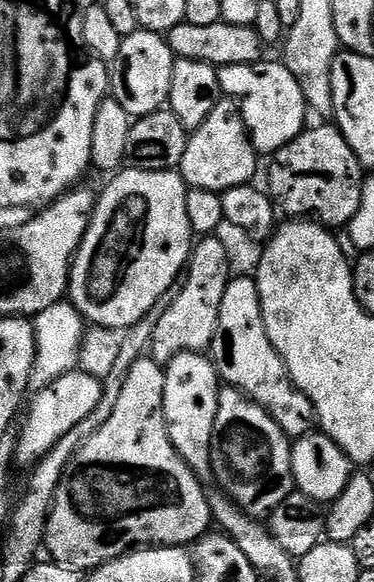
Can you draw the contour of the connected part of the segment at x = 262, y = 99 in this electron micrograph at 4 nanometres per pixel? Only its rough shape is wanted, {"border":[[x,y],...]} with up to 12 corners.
{"border":[[281,61],[223,66],[259,155],[307,129],[308,107]]}

